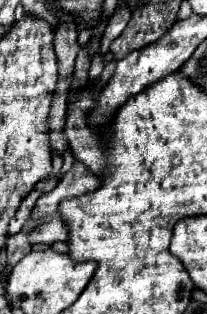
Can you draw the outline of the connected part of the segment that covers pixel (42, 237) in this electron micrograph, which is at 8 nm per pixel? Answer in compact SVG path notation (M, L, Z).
M52 216L52 220L42 222L36 226L30 234L30 244L54 244L54 242L66 242L68 240L68 228L60 216Z

